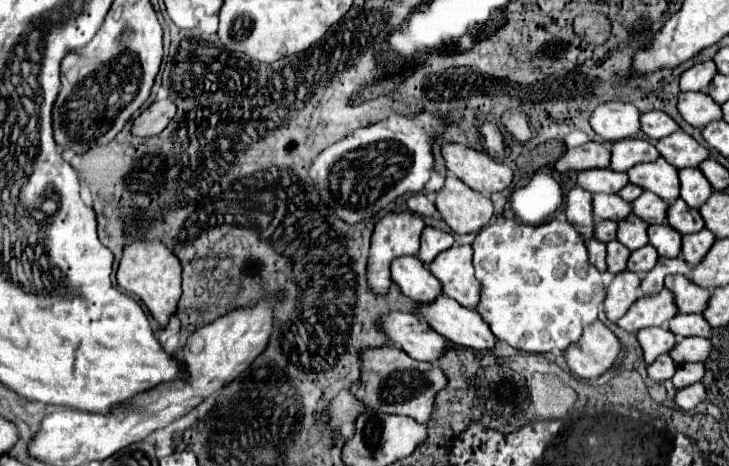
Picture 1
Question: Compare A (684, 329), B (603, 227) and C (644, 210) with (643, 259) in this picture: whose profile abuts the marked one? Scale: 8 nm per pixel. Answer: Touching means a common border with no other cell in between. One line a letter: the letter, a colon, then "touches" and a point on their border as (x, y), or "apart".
A: apart
B: apart
C: apart

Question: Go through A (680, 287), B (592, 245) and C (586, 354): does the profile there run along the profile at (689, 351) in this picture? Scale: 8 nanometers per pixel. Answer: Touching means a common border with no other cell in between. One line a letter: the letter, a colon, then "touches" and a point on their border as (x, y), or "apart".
A: apart
B: apart
C: apart

